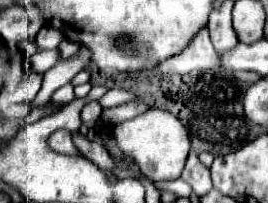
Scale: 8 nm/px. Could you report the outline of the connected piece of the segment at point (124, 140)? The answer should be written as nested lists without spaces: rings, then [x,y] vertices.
[[[149,108],[133,120],[115,124],[113,132],[119,148],[135,160],[137,168],[147,178],[151,178],[151,181],[171,181],[181,176],[191,150],[191,140],[187,128],[175,118],[175,115],[158,108]]]

